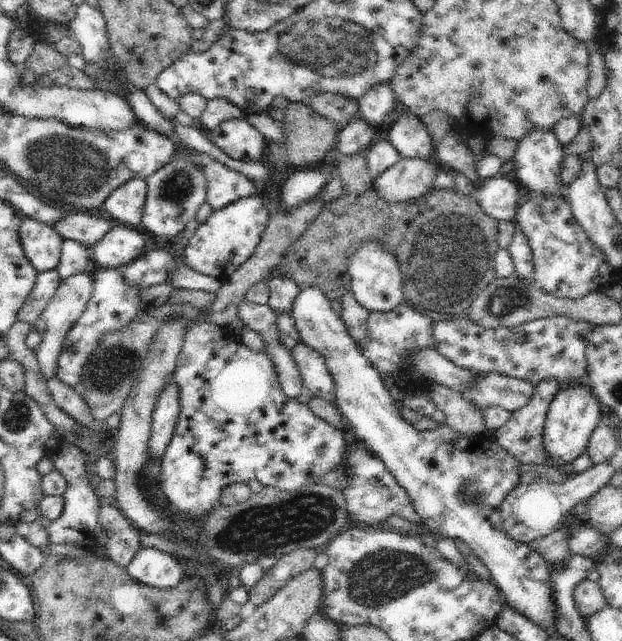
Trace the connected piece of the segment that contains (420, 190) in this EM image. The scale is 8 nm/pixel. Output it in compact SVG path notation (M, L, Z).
M402 158L394 167L386 170L382 176L376 180L375 189L380 198L388 204L406 203L410 200L416 200L426 196L428 192L435 190L434 178L439 171L439 165L436 160L420 160Z

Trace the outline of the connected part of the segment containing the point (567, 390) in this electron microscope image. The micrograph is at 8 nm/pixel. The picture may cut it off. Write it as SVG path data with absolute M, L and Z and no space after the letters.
M582 383L563 387L550 404L542 436L542 444L548 452L546 460L550 467L565 469L586 450L592 432L601 424L600 404L592 390Z

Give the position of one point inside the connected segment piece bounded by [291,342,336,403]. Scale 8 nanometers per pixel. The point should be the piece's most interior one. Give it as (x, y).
(317, 380)

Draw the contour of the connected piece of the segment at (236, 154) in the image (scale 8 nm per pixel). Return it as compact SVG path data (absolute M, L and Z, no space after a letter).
M232 118L222 122L208 134L208 139L232 159L243 162L263 161L265 137L247 119Z

